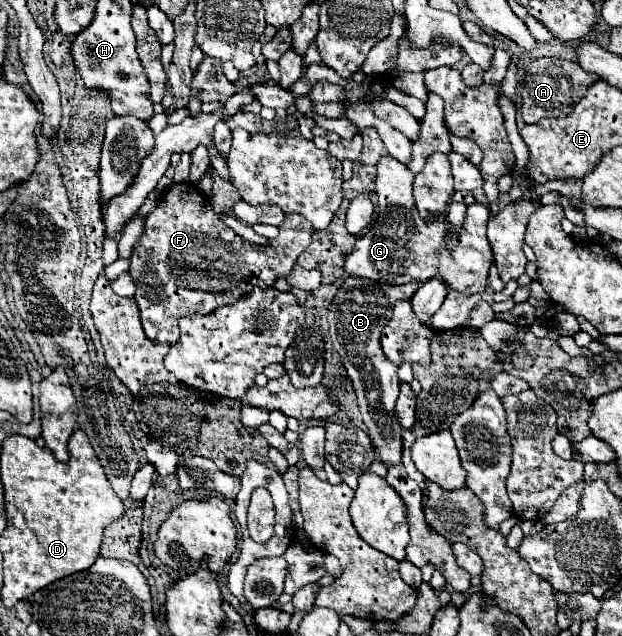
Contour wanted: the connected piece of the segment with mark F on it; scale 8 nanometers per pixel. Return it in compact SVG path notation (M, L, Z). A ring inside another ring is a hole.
M179 182L173 184L167 194L161 196L157 208L145 218L143 234L133 246L131 254L131 266L129 274L137 286L135 300L141 310L141 322L143 330L149 340L153 342L167 342L173 344L179 338L179 326L177 320L181 316L191 314L211 314L221 304L237 302L241 294L249 292L249 286L273 286L277 276L287 276L287 272L293 268L297 256L309 246L311 232L315 228L305 222L305 218L291 214L291 232L287 232L287 238L291 238L291 244L287 240L287 246L283 248L267 248L267 246L251 246L241 236L237 236L231 228L223 224L223 220L213 212L209 200L197 192L193 184Z

